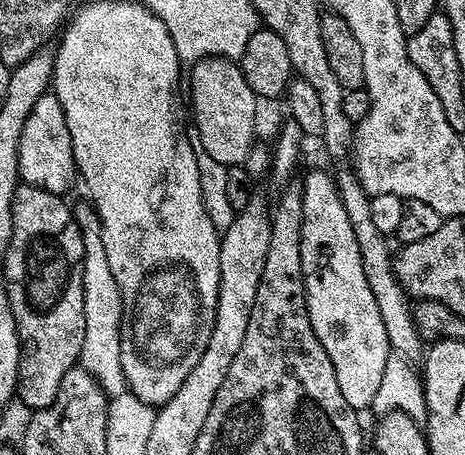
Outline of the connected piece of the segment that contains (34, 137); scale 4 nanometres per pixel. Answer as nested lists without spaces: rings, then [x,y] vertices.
[[[47,92],[37,100],[27,121],[24,122],[18,147],[18,175],[23,183],[61,196],[66,194],[65,191],[73,180],[77,179],[67,118],[53,92]]]

